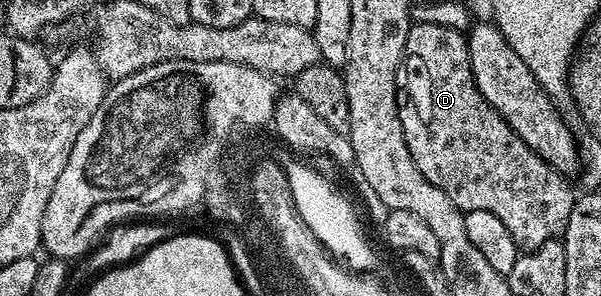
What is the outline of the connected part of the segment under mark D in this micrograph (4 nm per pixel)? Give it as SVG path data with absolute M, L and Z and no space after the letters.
M421 22L419 24L412 24L409 35L405 39L401 73L402 76L407 76L407 97L405 93L401 101L399 117L403 120L405 143L409 147L409 155L413 155L413 163L417 163L417 171L421 171L421 175L425 175L425 179L429 179L429 183L433 183L433 187L445 191L445 195L449 195L451 202L463 210L464 213L468 213L469 211L489 211L493 215L497 215L497 219L501 219L501 223L505 223L509 235L513 235L513 243L517 243L517 247L522 252L532 253L537 247L541 247L541 243L549 243L550 241L562 238L565 227L569 223L569 215L575 206L577 193L571 190L571 185L567 182L570 180L564 174L556 171L549 163L545 163L540 159L511 130L509 123L505 123L505 119L501 119L501 115L486 101L481 95L481 91L477 91L475 80L473 79L473 71L471 70L466 36L457 30L450 30L449 27L434 26L433 23Z

